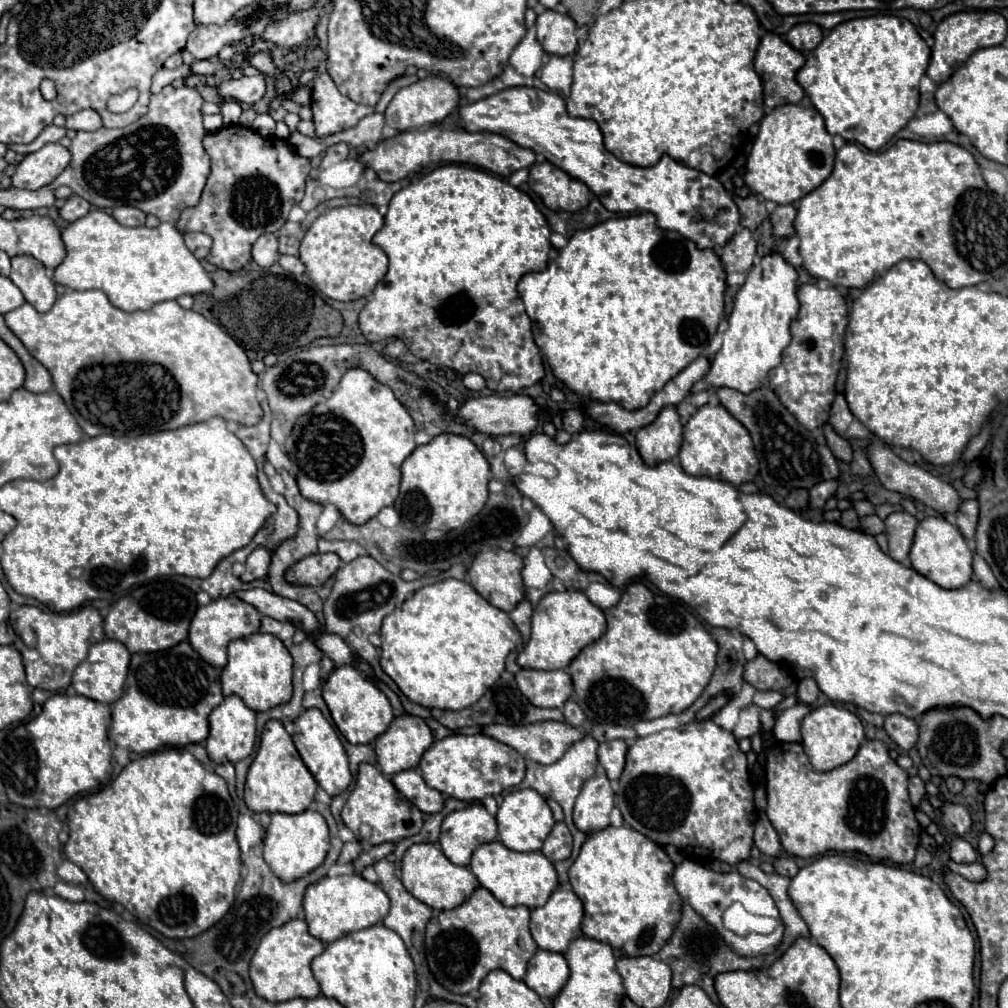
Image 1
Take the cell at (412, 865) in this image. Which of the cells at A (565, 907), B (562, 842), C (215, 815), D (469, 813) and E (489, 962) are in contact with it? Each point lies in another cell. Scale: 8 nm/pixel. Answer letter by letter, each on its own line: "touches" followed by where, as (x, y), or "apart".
A: apart
B: apart
C: apart
D: touches (449, 859)
E: touches (461, 904)

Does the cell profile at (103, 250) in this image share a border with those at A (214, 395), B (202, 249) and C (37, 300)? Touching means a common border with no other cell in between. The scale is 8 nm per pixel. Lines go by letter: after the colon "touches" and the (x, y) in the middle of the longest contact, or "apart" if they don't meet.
A: touches (113, 304)
B: touches (189, 249)
C: touches (52, 279)

